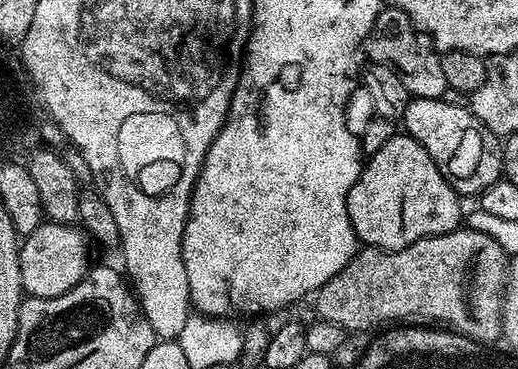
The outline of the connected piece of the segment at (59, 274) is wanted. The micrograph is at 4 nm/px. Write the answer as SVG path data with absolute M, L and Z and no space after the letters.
M49 220L43 221L36 232L25 235L18 251L23 291L32 298L55 298L71 290L88 269L85 241L87 239L81 229L65 222Z

